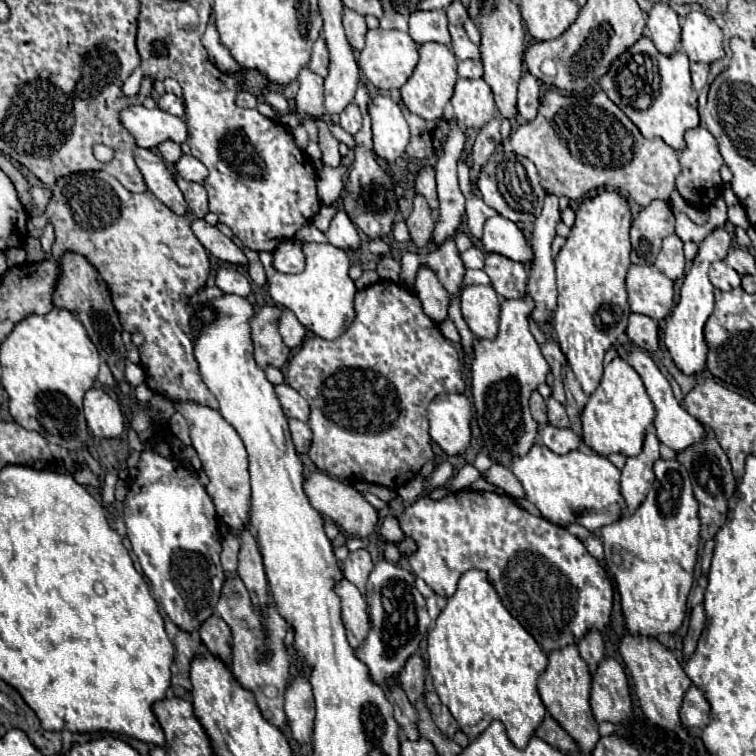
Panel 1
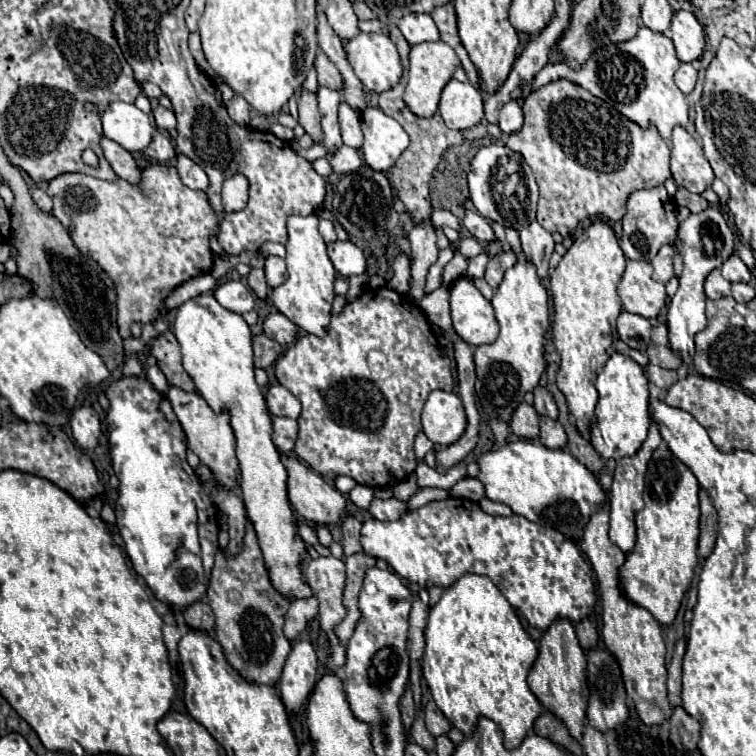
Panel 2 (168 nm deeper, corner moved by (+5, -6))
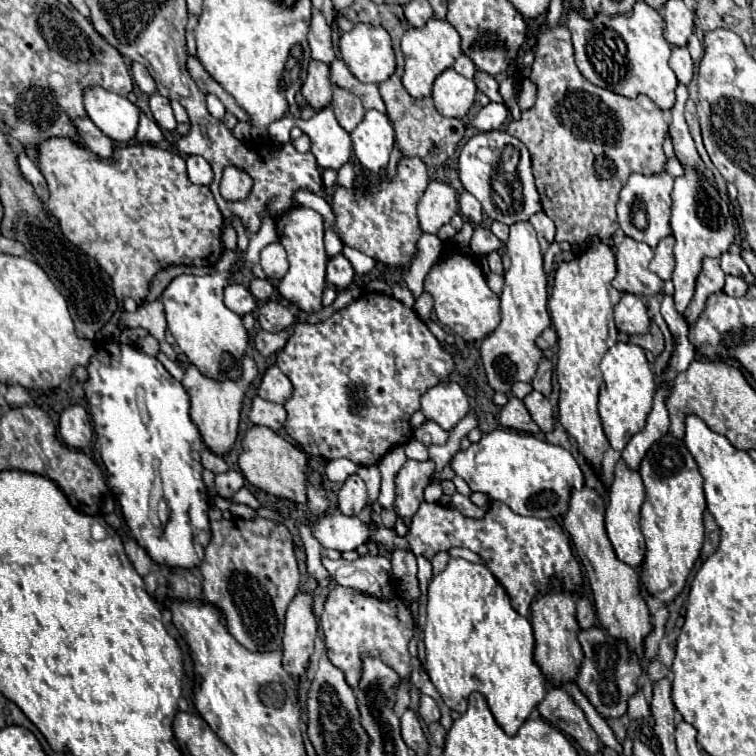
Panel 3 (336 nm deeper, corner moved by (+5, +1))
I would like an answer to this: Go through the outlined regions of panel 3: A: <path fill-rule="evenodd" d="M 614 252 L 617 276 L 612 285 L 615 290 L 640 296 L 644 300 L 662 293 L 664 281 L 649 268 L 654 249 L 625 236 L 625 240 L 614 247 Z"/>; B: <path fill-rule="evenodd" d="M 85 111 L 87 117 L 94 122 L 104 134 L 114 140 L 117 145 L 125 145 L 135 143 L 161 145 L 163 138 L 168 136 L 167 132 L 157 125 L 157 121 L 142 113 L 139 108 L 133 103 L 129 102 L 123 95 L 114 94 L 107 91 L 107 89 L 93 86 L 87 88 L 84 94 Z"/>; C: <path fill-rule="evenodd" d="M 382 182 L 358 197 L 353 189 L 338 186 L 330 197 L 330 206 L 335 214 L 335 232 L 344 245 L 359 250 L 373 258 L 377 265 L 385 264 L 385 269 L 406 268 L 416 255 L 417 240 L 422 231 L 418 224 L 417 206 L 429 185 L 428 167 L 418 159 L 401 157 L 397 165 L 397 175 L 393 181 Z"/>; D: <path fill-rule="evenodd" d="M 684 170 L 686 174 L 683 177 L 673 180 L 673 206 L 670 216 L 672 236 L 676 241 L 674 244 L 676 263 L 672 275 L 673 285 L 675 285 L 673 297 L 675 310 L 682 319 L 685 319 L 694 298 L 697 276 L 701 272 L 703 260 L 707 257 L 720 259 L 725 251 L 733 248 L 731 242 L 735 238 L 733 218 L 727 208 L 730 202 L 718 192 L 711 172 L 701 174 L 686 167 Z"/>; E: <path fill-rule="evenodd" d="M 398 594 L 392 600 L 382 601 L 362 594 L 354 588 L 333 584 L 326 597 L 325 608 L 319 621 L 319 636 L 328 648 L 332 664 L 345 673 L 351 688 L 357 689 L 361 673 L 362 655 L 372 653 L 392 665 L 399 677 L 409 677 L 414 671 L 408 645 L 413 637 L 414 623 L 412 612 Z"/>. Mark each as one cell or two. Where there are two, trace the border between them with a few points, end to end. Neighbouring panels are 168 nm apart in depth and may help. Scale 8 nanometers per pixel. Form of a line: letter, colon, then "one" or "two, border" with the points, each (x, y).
A: one
B: two, border (141, 112), (134, 135), (135, 141)
C: one
D: one
E: one

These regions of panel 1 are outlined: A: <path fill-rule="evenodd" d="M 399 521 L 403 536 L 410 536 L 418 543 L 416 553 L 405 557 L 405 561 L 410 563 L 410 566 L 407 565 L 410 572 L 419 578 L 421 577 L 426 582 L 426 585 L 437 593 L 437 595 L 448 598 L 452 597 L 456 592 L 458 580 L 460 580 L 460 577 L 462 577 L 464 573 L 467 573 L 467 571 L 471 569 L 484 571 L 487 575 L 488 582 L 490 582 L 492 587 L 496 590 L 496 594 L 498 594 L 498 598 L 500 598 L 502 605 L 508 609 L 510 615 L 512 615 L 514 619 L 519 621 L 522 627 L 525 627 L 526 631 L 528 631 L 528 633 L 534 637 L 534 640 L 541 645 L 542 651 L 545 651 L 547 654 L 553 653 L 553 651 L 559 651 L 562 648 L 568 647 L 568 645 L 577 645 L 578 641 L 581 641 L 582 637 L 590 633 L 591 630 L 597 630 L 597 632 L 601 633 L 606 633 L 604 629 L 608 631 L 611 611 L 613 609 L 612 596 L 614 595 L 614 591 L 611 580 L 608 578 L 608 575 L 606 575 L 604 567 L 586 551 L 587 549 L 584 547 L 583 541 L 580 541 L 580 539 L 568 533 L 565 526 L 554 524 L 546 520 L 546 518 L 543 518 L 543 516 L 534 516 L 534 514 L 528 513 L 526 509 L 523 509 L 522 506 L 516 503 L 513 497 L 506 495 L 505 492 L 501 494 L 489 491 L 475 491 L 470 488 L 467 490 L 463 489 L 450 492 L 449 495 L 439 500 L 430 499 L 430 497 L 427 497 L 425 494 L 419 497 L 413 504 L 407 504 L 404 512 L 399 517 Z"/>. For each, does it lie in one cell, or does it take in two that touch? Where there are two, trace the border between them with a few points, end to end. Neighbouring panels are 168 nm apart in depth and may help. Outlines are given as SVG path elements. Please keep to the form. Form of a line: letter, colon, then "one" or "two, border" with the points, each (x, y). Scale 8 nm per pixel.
A: one

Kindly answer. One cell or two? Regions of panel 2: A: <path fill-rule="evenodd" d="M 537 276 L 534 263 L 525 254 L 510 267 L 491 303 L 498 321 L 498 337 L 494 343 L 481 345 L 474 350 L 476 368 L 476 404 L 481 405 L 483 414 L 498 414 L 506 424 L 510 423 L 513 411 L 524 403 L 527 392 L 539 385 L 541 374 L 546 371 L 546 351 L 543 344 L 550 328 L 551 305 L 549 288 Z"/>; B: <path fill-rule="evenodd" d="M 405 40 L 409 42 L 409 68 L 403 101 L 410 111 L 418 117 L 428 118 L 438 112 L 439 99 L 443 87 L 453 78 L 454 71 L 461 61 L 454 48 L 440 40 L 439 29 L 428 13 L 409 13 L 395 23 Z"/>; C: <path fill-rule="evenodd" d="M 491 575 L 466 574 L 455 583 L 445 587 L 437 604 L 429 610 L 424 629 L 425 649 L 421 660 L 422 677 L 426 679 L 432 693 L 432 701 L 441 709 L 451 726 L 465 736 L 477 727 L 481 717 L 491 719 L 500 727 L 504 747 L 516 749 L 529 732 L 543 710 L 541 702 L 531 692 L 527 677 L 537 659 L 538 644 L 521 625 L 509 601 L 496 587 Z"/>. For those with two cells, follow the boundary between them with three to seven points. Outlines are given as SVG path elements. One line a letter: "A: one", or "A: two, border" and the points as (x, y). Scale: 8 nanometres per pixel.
A: one
B: two, border (439, 40), (417, 42), (410, 46)
C: one

